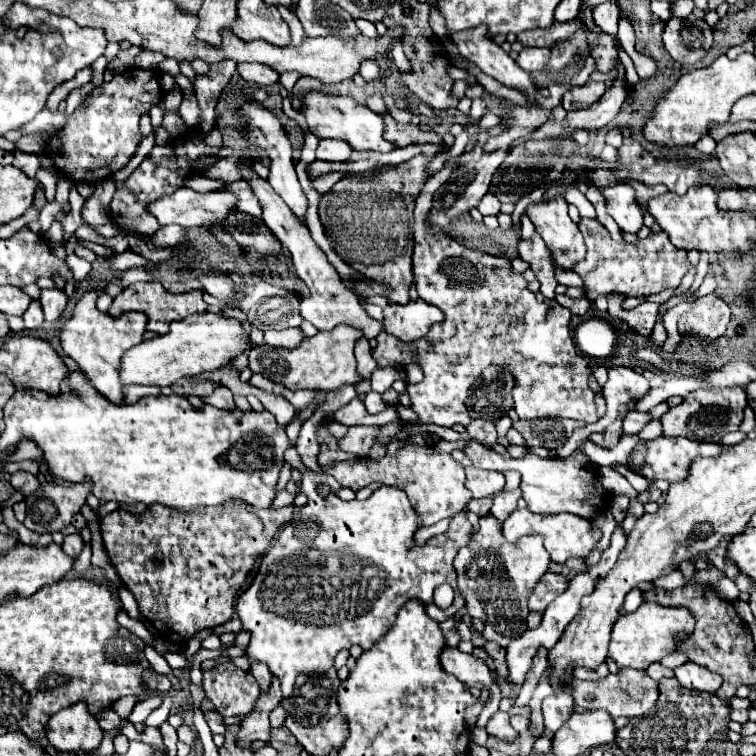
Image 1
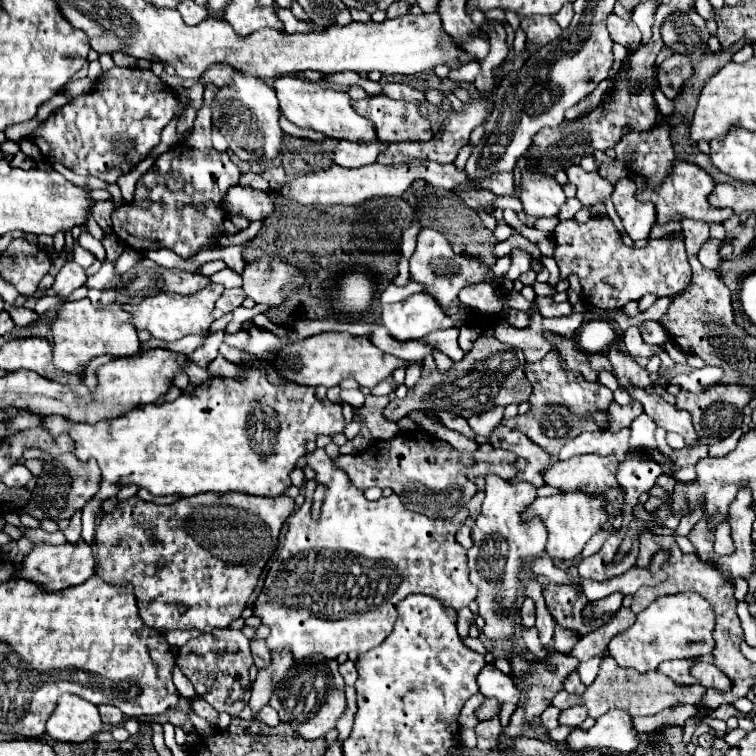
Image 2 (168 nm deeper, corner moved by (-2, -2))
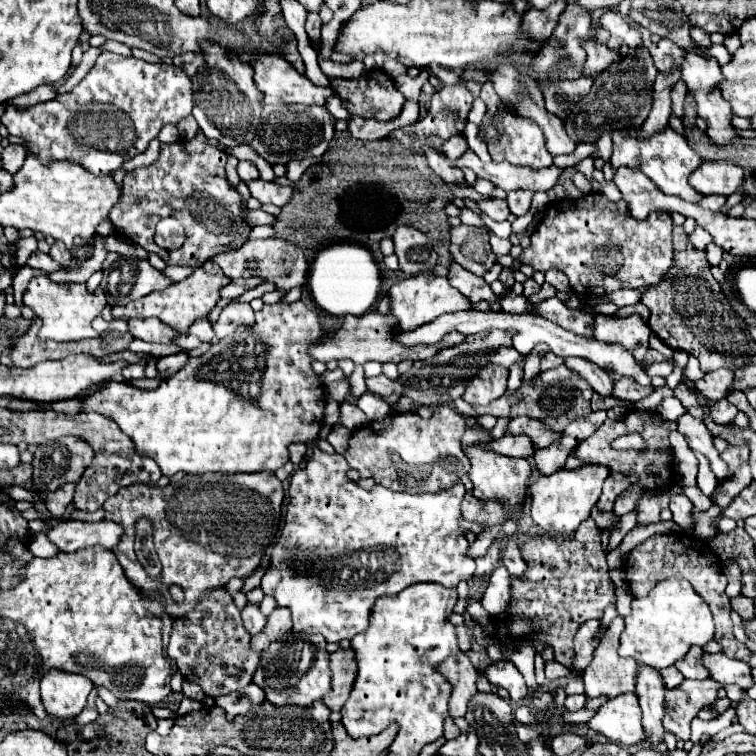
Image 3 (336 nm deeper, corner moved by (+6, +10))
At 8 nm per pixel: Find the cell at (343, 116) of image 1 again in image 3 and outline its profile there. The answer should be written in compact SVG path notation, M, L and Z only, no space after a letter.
M252 54L252 66L254 66L254 82L264 92L264 104L326 106L326 100L334 96L334 90L330 86L316 86L278 54Z

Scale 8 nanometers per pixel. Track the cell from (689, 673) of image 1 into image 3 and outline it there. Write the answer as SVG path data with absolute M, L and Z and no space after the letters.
M704 654L702 664L708 670L710 678L720 684L736 684L744 690L754 684L750 678L750 666L742 660L732 660L726 654Z

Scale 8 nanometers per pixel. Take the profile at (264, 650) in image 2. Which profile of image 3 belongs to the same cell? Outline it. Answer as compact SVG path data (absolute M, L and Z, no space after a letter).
M246 604L246 608L242 610L242 622L250 636L256 636L266 626L264 614L258 610L258 606L252 606L252 604Z

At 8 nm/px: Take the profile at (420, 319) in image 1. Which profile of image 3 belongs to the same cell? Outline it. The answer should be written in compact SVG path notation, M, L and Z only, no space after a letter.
M416 274L404 280L398 280L388 292L386 298L390 300L390 314L398 320L400 330L414 330L426 322L432 322L440 314L446 312L458 312L458 310L468 310L472 308L468 298L462 296L456 288L448 284L446 278L434 276L434 274Z

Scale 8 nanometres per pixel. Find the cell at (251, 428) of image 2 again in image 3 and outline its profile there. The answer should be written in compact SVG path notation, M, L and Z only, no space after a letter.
M300 300L292 304L276 304L256 312L254 340L242 340L242 328L232 336L212 344L208 352L164 380L156 390L140 390L124 382L106 382L94 394L82 400L80 412L98 412L112 418L122 432L134 442L140 456L150 456L162 470L162 476L176 472L276 472L288 462L288 446L292 442L308 442L318 436L320 420L324 424L324 390L320 378L312 372L308 346L322 336L316 312L308 310Z

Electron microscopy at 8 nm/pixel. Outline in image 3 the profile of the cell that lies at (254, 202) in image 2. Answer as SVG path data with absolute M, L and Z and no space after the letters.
M252 180L248 182L248 190L250 194L260 200L260 202L270 202L276 206L284 206L290 196L292 196L292 188L290 186L280 186L274 182L264 182L264 180Z

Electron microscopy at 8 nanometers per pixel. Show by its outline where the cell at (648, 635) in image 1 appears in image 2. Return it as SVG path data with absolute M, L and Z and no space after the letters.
M680 592L654 600L646 610L638 614L634 626L610 642L608 652L622 668L634 668L644 674L656 670L666 660L710 654L716 646L712 632L714 612L708 600L696 592Z

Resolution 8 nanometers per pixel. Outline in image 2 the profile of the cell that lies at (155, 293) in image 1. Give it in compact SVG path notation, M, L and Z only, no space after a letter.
M210 282L206 288L192 296L180 296L180 294L170 294L170 292L160 292L154 298L146 298L142 304L124 304L126 312L130 312L130 320L136 326L136 330L148 330L154 338L162 340L178 340L188 334L208 334L210 324L214 322L212 310L214 302L222 296L224 286Z

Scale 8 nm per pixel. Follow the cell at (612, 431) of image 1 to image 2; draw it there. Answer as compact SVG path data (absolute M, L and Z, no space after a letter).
M632 400L632 402L626 404L626 406L620 406L620 404L612 402L608 412L610 412L610 430L614 432L614 430L620 430L620 428L630 426L632 420L638 418L638 416L644 412L644 408L642 408L642 404L636 402L636 400Z

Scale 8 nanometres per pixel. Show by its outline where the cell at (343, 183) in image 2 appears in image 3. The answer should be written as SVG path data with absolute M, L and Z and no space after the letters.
M470 148L452 162L458 168L470 168L474 170L476 178L490 180L494 186L510 192L510 190L550 190L562 168L550 166L542 170L530 170L530 168L520 168L512 166L510 162L482 162Z

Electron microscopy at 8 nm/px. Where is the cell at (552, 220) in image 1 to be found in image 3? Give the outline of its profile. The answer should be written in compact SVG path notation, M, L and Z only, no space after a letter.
M482 88L480 92L480 98L486 102L488 106L488 112L486 112L486 118L482 122L482 126L486 122L494 122L502 128L502 138L500 140L490 140L490 146L488 146L488 152L492 154L494 160L508 160L510 164L516 164L516 166L526 166L526 168L548 168L552 164L552 156L546 152L544 148L544 134L542 130L538 128L538 124L534 124L532 120L528 118L520 118L520 116L514 116L514 114L508 114L504 110L500 110L500 116L498 116L498 104L500 104L500 98L496 96L494 88Z

